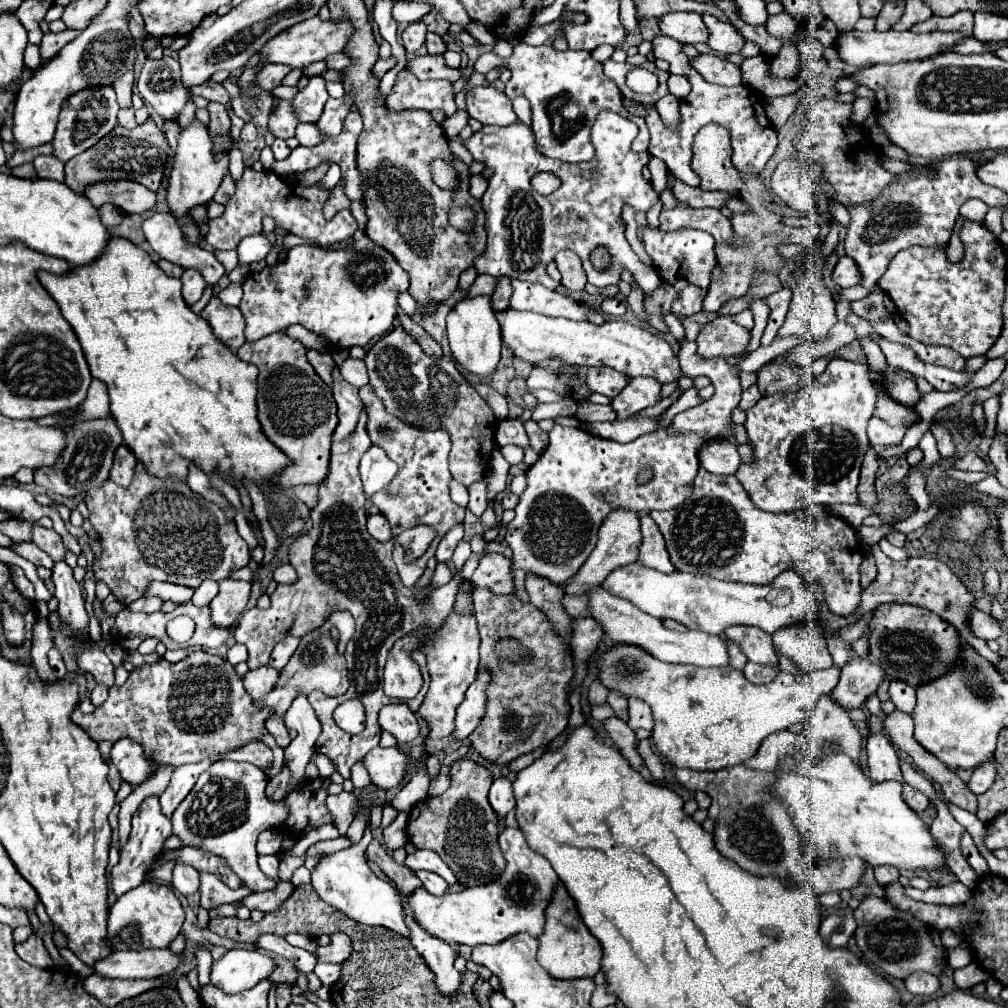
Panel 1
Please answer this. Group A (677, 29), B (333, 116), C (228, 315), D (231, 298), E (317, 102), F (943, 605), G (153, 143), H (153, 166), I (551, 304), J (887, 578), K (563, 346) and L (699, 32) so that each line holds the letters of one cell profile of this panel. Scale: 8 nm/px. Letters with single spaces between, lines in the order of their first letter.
A L
B
C
D
E
F J
G H
I
K

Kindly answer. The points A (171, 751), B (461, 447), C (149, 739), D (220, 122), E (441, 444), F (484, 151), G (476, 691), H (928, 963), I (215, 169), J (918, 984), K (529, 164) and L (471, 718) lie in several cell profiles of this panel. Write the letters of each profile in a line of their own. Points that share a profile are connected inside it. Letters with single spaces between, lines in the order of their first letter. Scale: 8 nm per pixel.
A C
B
D
E
F K
G L
H
I
J

